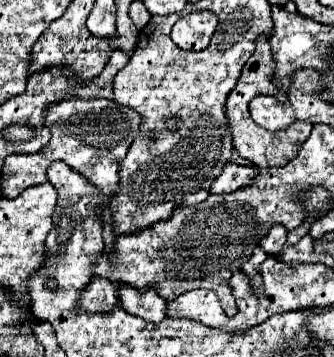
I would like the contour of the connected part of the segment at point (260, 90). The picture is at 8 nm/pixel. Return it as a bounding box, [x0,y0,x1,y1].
[226,38,312,168]

